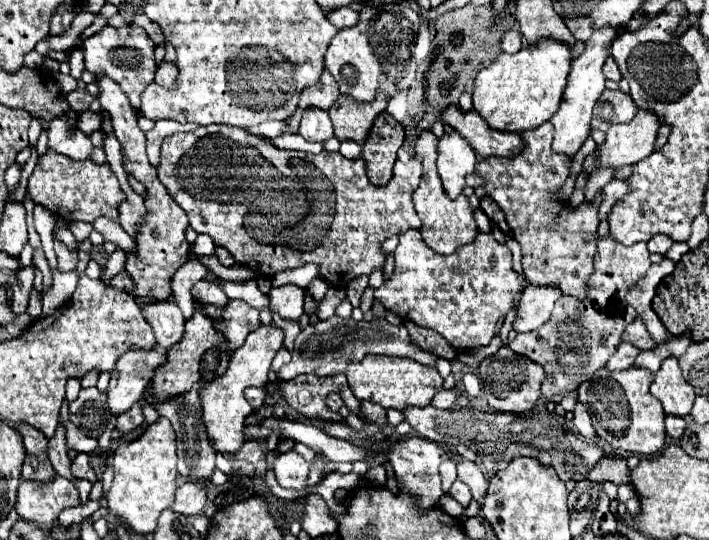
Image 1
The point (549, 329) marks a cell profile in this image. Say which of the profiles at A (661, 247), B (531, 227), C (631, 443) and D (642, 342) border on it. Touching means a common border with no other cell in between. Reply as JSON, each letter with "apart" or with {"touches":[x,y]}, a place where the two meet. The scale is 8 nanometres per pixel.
{"A":{"touches":[648,247]},"B":{"touches":[588,277]},"C":{"touches":[591,377]},"D":{"touches":[625,329]}}

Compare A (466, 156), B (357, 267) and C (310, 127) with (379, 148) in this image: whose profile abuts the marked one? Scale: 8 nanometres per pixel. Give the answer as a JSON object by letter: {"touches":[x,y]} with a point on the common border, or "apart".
{"A":"apart","B":{"touches":[370,179]},"C":"apart"}

